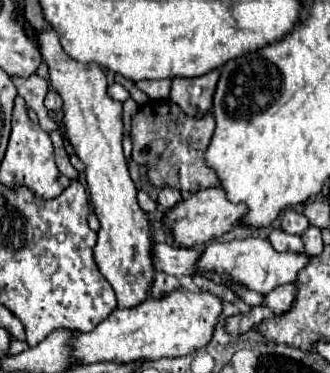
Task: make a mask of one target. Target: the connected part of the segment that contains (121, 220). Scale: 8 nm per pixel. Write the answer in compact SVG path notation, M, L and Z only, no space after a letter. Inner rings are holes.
M55 30L39 34L39 48L49 66L51 84L65 102L65 132L75 148L75 154L85 164L85 178L91 192L93 210L101 222L97 232L95 262L117 294L117 308L133 308L149 296L155 268L151 260L149 222L137 204L137 188L129 176L121 148L123 104L115 102L107 94L107 78L97 64L81 64L65 54ZM127 274L135 274L137 280L129 282L125 278Z

